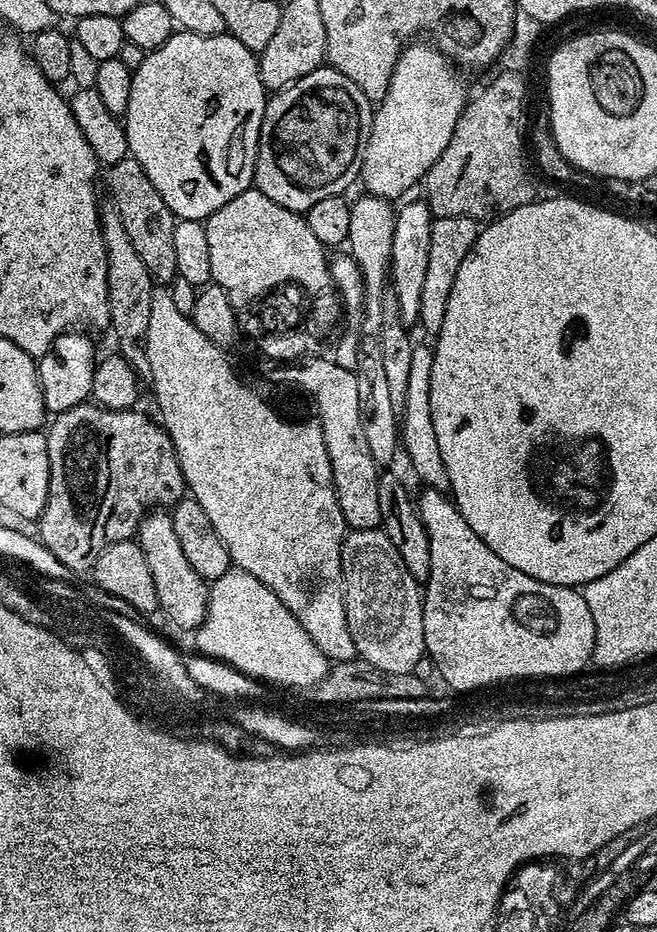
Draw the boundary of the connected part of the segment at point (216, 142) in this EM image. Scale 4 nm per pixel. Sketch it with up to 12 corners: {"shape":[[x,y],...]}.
{"shape":[[238,38],[133,71],[128,150],[205,221],[253,187],[268,96]]}

